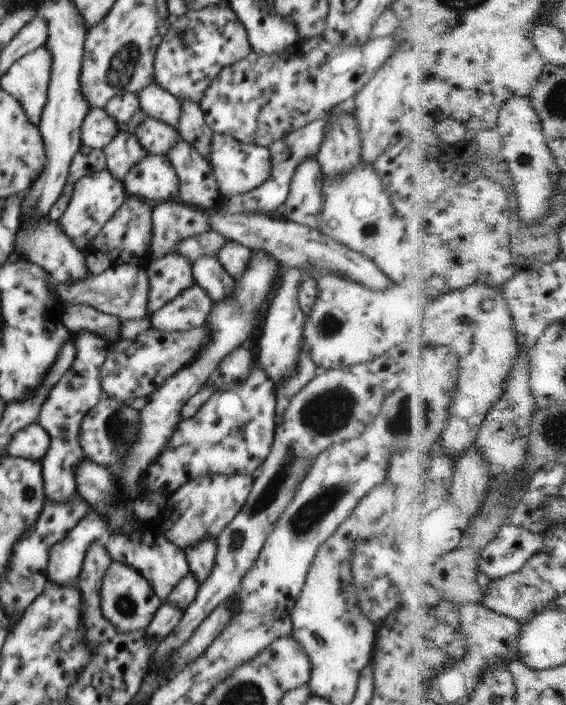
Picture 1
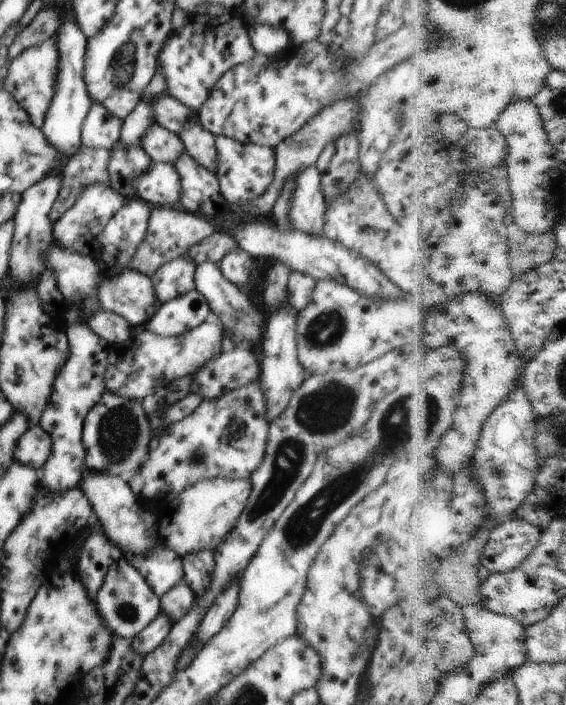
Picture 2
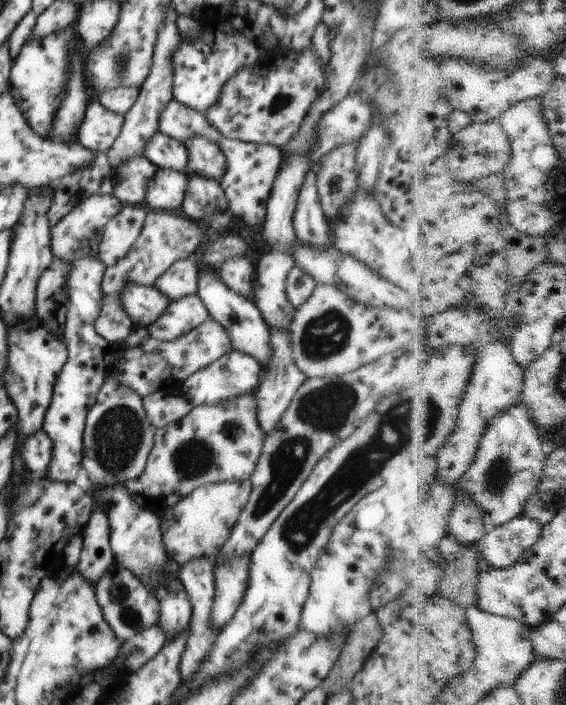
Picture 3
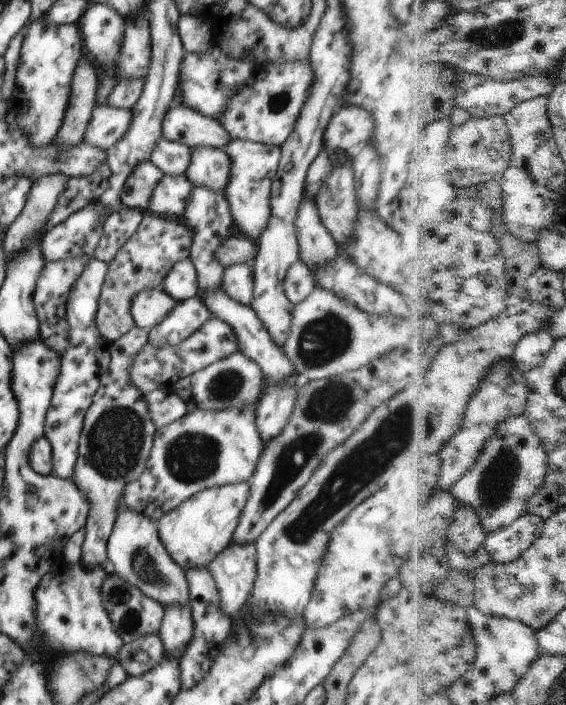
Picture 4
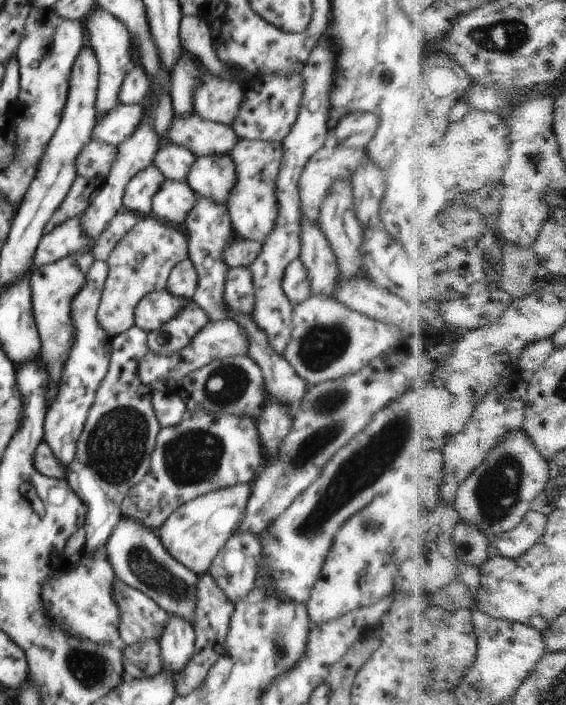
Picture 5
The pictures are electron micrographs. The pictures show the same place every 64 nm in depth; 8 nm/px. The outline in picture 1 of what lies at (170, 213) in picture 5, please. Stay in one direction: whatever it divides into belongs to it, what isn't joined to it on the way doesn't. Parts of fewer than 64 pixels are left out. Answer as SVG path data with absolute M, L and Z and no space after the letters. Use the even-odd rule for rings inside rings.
M148 153L126 174L123 186L128 195L136 195L154 205L158 202L176 200L179 197L179 181L166 155Z

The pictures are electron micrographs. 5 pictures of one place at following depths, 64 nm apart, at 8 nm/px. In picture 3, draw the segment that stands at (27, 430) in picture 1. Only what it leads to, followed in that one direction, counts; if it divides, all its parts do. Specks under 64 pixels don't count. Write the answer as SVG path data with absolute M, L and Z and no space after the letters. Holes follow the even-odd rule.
M42 429L25 440L19 448L19 458L23 466L32 474L44 476L51 462L53 443Z

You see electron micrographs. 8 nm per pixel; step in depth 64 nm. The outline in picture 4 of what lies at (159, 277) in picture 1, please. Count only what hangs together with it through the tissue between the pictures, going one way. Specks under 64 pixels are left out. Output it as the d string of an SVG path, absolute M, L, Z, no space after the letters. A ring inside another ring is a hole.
M190 258L175 263L163 279L162 286L176 302L196 297L199 292L198 276Z

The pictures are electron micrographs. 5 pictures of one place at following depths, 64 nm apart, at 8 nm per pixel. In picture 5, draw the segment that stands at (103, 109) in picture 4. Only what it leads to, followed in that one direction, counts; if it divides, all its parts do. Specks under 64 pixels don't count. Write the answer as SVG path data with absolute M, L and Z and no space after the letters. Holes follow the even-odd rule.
M143 103L118 105L95 122L92 138L117 146L134 134L134 130L142 122L142 118L144 118Z

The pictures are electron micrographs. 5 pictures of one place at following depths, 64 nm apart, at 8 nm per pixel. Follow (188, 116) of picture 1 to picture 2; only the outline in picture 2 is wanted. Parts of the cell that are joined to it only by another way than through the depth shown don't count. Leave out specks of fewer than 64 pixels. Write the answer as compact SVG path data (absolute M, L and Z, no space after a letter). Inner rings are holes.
M192 115L187 119L178 136L184 144L185 152L188 152L196 163L215 172L217 165L215 136L201 126L199 117L197 119L196 115Z

